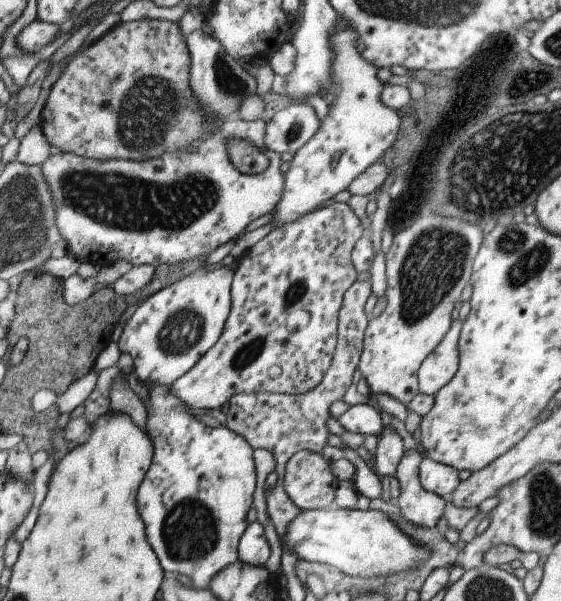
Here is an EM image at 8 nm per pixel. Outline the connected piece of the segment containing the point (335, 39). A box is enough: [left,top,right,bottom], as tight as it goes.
[271,17,400,229]

